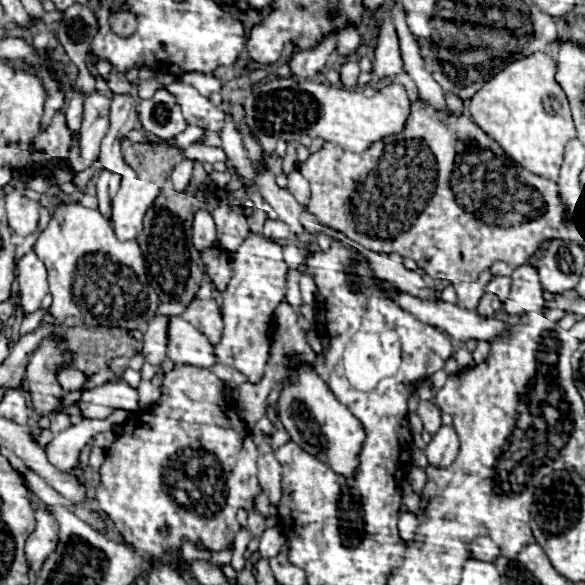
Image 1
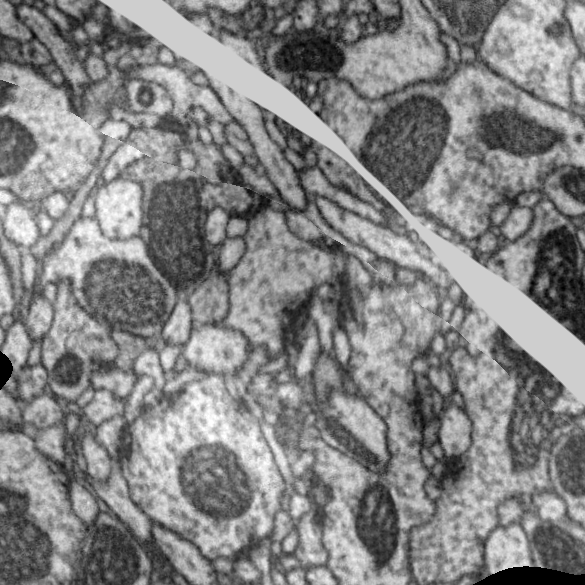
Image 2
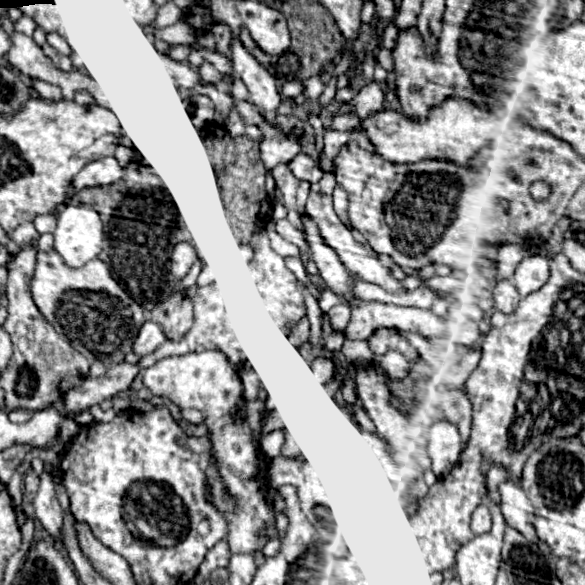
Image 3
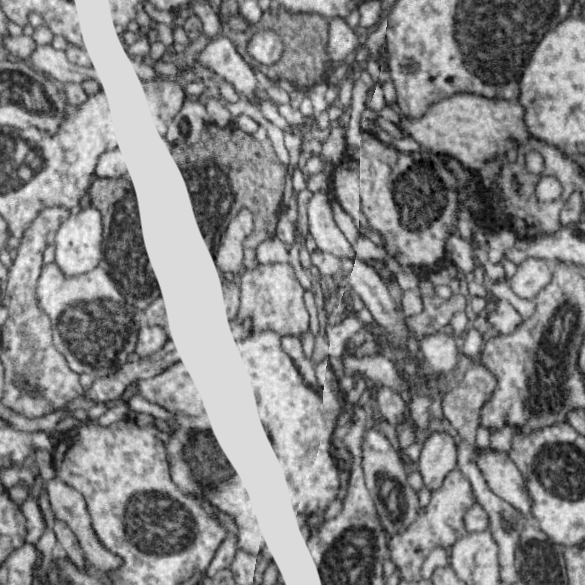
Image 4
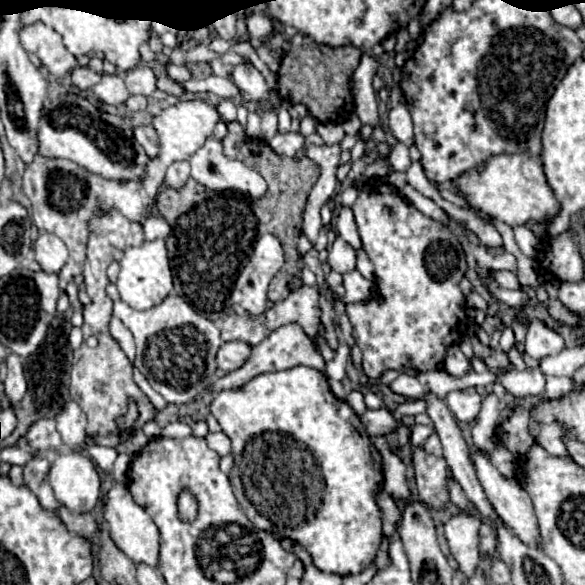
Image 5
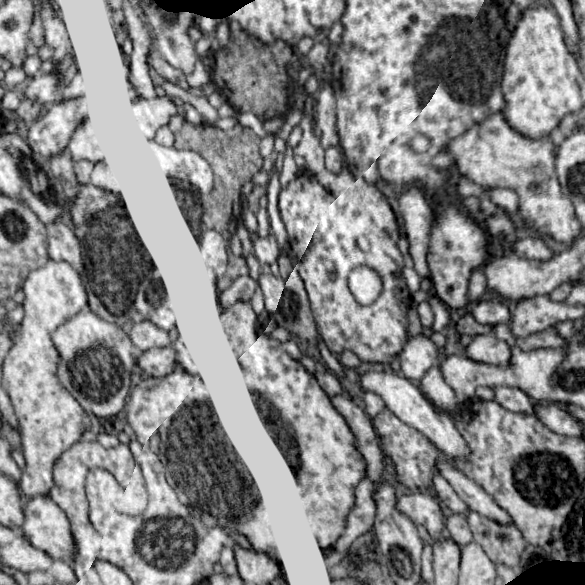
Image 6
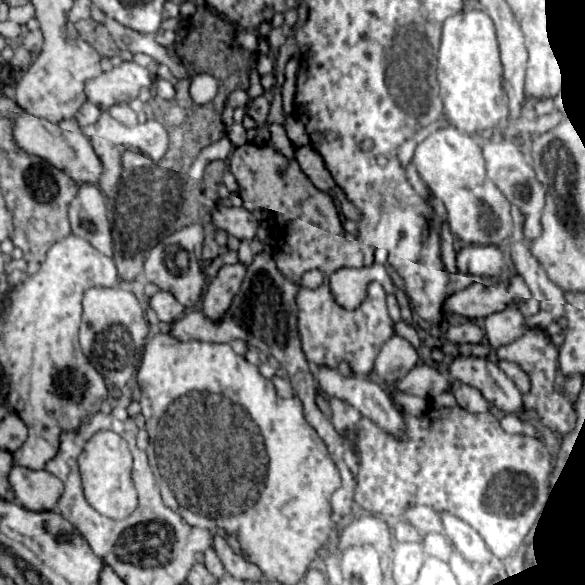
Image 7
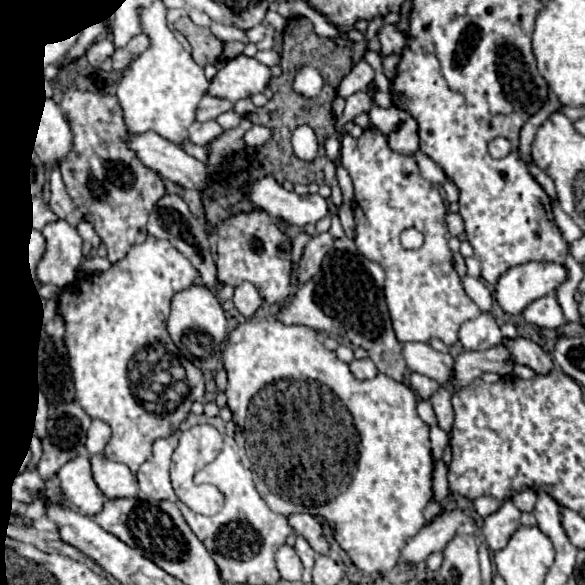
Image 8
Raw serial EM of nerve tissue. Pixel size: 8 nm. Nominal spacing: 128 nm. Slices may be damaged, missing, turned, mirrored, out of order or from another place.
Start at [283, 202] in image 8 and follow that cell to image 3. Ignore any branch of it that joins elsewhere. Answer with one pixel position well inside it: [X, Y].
[364, 264]

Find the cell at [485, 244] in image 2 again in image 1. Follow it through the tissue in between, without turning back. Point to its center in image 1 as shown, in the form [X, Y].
[489, 305]

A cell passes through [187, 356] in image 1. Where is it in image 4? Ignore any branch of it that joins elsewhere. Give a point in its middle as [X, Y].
[273, 433]

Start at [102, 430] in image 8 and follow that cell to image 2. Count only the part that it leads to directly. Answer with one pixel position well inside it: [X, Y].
[39, 319]

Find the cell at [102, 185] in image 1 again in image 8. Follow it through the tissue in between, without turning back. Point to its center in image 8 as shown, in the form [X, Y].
[209, 109]

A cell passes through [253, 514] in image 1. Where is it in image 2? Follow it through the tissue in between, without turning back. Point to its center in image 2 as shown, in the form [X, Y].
[284, 526]

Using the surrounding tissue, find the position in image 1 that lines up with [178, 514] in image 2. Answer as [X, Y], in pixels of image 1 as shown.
[151, 520]

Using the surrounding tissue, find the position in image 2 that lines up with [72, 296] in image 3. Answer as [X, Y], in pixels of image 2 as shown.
[114, 277]

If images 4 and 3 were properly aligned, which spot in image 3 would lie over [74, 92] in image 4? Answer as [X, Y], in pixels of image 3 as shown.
[62, 96]

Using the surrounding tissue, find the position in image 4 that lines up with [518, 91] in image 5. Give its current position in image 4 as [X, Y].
[501, 37]

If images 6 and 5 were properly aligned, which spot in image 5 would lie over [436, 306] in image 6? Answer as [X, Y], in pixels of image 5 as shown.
[490, 342]

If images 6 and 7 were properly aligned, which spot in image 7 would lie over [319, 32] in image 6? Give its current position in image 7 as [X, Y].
[281, 7]

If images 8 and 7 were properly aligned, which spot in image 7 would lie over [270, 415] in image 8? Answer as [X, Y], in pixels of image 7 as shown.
[183, 427]

